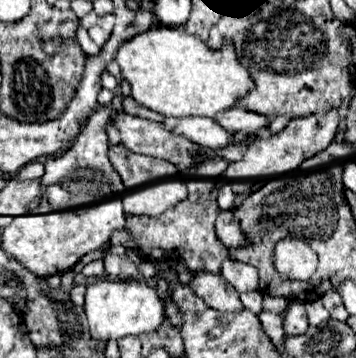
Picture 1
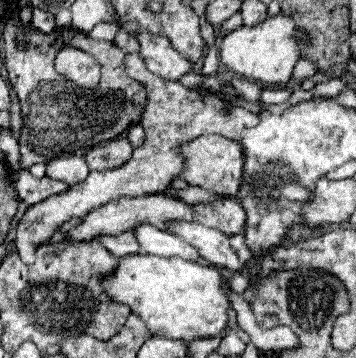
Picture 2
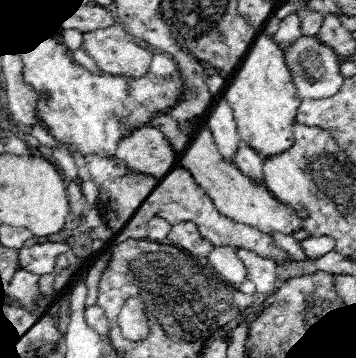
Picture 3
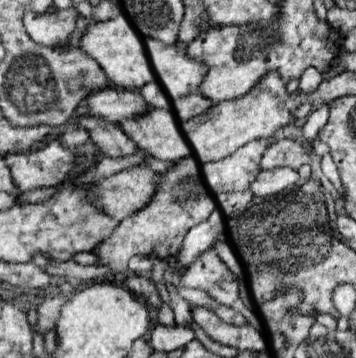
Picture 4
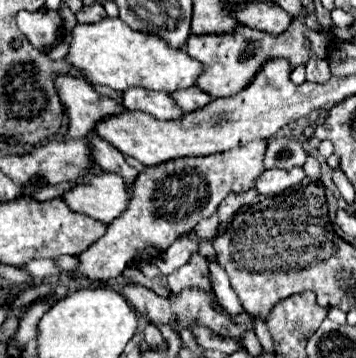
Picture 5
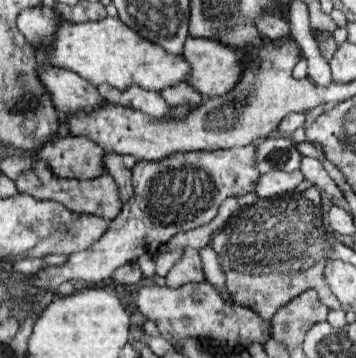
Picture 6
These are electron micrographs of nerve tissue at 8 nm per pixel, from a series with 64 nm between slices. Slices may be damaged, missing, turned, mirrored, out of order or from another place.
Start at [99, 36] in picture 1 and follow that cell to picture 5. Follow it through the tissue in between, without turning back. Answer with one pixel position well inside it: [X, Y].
[90, 14]

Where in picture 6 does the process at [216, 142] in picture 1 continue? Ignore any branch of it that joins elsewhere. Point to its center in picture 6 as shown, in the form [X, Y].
[152, 103]

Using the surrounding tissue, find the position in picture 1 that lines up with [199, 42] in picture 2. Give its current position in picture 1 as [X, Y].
[178, 313]

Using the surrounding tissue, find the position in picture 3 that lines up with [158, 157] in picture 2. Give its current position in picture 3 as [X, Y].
[166, 203]

